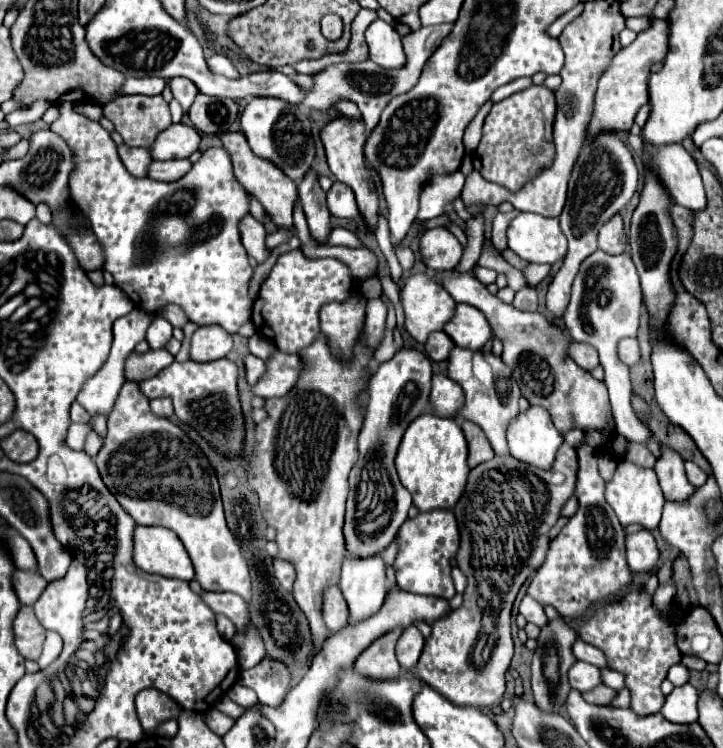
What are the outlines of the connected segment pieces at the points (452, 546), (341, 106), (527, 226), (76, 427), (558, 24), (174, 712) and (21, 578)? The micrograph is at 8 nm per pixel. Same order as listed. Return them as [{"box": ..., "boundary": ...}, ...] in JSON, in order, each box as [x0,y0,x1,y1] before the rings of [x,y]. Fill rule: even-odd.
[{"box":[394,509,460,599],"boundary":[[[434,509],[428,513],[418,513],[414,519],[404,521],[398,533],[398,553],[394,561],[398,587],[402,591],[416,595],[434,595],[442,599],[452,599],[456,589],[450,577],[450,559],[456,555],[458,545],[460,535],[452,511]]]},{"box":[336,101,362,120],"boundary":[[[340,101],[340,103],[336,105],[336,109],[338,109],[342,115],[346,115],[348,119],[357,120],[362,118],[358,107],[356,107],[354,103],[350,103],[350,101]]]},{"box":[506,213,566,263],"boundary":[[[518,213],[506,231],[508,237],[508,249],[540,249],[540,263],[556,263],[566,255],[566,237],[560,231],[558,219],[542,217],[536,213]]]},{"box":[66,423,92,451],"boundary":[[[72,423],[68,429],[66,443],[76,451],[82,451],[86,435],[90,433],[92,423]]]},{"box":[548,3,582,37],"boundary":[[[578,3],[578,5],[574,5],[570,11],[566,11],[566,13],[562,13],[552,25],[550,25],[550,29],[548,29],[548,33],[550,33],[550,37],[558,37],[560,33],[562,33],[562,29],[576,17],[576,15],[580,15],[582,13],[582,3]]]},{"box":[136,689,180,731],"boundary":[[[146,689],[136,695],[136,711],[142,723],[142,729],[154,731],[160,723],[178,717],[180,707],[170,695],[158,689]]]},{"box":[12,571,46,605],"boundary":[[[14,571],[12,573],[12,587],[16,591],[16,597],[22,605],[34,605],[40,593],[46,589],[44,577],[40,577],[38,571]]]}]

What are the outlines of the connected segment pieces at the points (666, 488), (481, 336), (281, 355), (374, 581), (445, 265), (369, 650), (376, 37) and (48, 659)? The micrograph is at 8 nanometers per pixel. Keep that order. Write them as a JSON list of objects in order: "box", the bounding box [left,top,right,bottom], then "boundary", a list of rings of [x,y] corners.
[{"box":[654,447,694,503],"boundary":[[[664,447],[664,457],[656,461],[654,471],[660,481],[660,489],[666,497],[666,501],[672,503],[684,503],[694,495],[694,487],[688,483],[684,473],[684,461],[672,453],[672,449]]]},{"box":[442,305,492,349],"boundary":[[[456,305],[454,317],[444,325],[442,331],[464,349],[482,349],[492,335],[488,319],[472,305]]]},{"box":[252,349,302,399],"boundary":[[[276,349],[266,359],[266,371],[260,381],[252,387],[252,395],[262,399],[282,397],[296,383],[296,377],[300,375],[300,365],[302,361],[298,359],[298,355],[290,355]]]},{"box":[338,557,386,625],"boundary":[[[382,557],[350,559],[342,565],[338,583],[348,603],[348,625],[356,625],[380,611],[386,599],[386,567]]]},{"box":[420,227,462,271],"boundary":[[[444,227],[428,229],[420,237],[420,257],[432,271],[450,271],[460,263],[462,245]]]},{"box":[354,627,402,679],"boundary":[[[396,627],[382,637],[378,637],[370,647],[366,647],[354,661],[354,669],[372,679],[392,679],[402,673],[402,667],[396,659],[394,647],[402,633],[402,627]]]},{"box":[366,19,404,69],"boundary":[[[376,19],[366,29],[366,43],[370,49],[370,59],[376,65],[396,69],[404,65],[404,51],[402,51],[402,39],[396,33],[394,25],[384,23],[382,19]]]},{"box":[38,633,62,669],"boundary":[[[48,633],[46,635],[46,643],[44,643],[44,649],[42,649],[42,655],[38,659],[38,665],[40,669],[48,667],[62,651],[62,641],[60,641],[60,635],[58,633]]]}]

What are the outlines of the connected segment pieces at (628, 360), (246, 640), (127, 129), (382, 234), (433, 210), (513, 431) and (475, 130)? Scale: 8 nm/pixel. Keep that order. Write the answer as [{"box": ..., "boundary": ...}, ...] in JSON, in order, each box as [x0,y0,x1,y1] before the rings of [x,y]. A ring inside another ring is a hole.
[{"box":[618,337,640,367],"boundary":[[[628,337],[628,339],[622,339],[618,343],[618,357],[622,363],[626,363],[628,367],[634,365],[638,359],[640,359],[640,349],[638,349],[638,341],[636,337]]]},{"box":[230,625,264,669],"boundary":[[[250,625],[248,633],[236,633],[236,637],[230,641],[234,649],[238,651],[238,661],[242,669],[252,669],[264,659],[264,643],[260,637],[256,637],[256,627]]]},{"box":[102,95,172,147],"boundary":[[[126,95],[102,109],[128,147],[150,147],[156,135],[172,125],[168,103],[162,97]]]},{"box":[376,215,402,281],"boundary":[[[380,215],[380,219],[378,219],[376,239],[378,239],[378,245],[380,245],[380,249],[382,249],[384,257],[386,257],[388,265],[390,265],[390,271],[392,271],[394,279],[398,281],[398,279],[400,279],[400,275],[402,275],[402,267],[400,267],[400,263],[398,263],[396,255],[394,255],[394,249],[392,249],[392,243],[390,243],[390,231],[388,231],[388,221],[386,221],[386,217],[384,217],[384,215]]]},{"box":[418,171,466,221],"boundary":[[[460,171],[430,177],[428,183],[424,183],[424,189],[420,191],[418,219],[428,221],[428,219],[442,215],[444,205],[452,203],[454,197],[460,195],[460,191],[464,187],[464,179],[466,177]]]},{"box":[506,405,564,469],"boundary":[[[530,405],[530,409],[518,413],[518,417],[510,421],[506,441],[512,457],[548,469],[564,439],[556,431],[550,413],[542,407]]]},{"box":[463,100,492,154],"boundary":[[[488,100],[478,111],[474,119],[469,123],[463,136],[463,144],[465,147],[465,152],[468,154],[474,153],[479,145],[482,137],[482,126],[484,120],[490,109],[492,108],[492,101]]]}]

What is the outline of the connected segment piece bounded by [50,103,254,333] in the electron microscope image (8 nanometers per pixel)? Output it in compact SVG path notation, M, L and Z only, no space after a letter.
M58 103L56 107L60 115L50 129L68 141L76 159L76 169L70 177L72 197L84 209L82 213L88 215L92 231L104 247L104 269L112 273L114 285L124 289L128 299L148 313L156 313L166 305L178 305L196 325L220 325L228 333L236 333L252 317L248 283L254 269L248 263L238 231L238 221L248 215L250 195L236 181L228 153L224 149L204 151L192 169L172 183L136 179L124 169L110 133L98 121L76 113L72 103Z

